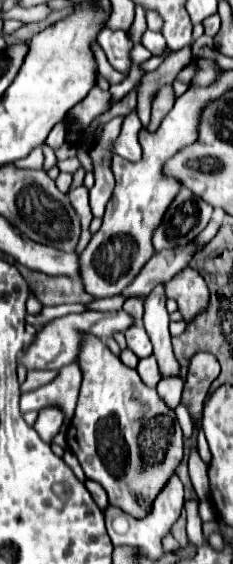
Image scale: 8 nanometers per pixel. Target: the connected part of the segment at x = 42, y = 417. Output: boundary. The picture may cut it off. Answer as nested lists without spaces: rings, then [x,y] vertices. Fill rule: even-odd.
[[[44,408],[38,414],[38,420],[34,424],[34,430],[40,434],[40,438],[46,444],[52,444],[52,438],[60,432],[62,426],[62,412],[58,408]]]

